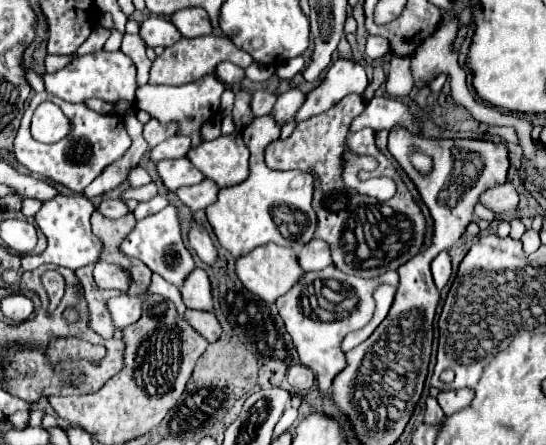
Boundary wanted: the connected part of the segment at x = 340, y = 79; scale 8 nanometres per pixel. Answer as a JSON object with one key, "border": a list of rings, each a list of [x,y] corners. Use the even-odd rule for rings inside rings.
{"border":[[[339,58],[333,62],[333,66],[327,70],[325,80],[321,86],[317,86],[297,112],[297,122],[307,120],[315,114],[321,114],[329,110],[333,104],[337,104],[347,94],[363,94],[369,80],[359,62]]]}

